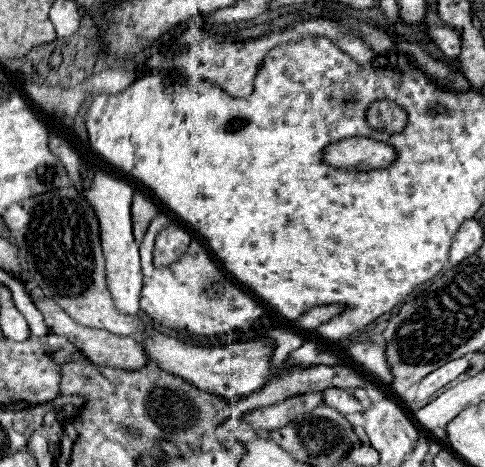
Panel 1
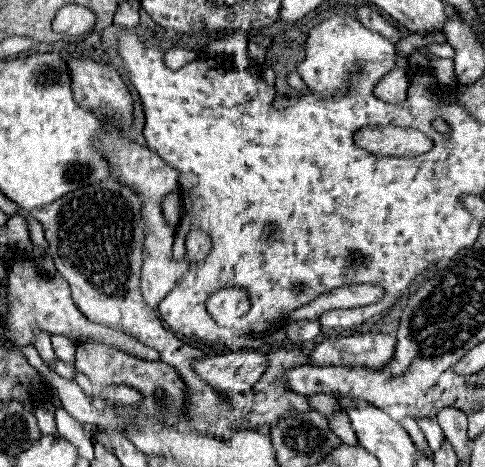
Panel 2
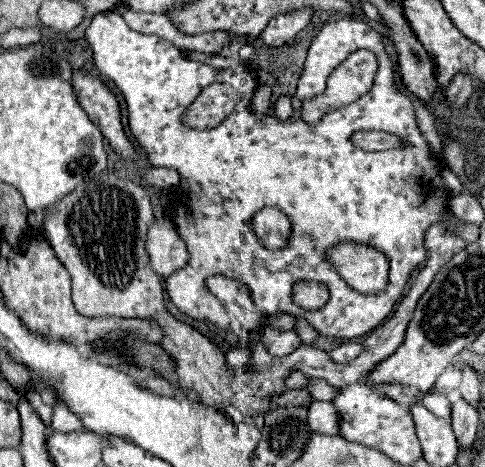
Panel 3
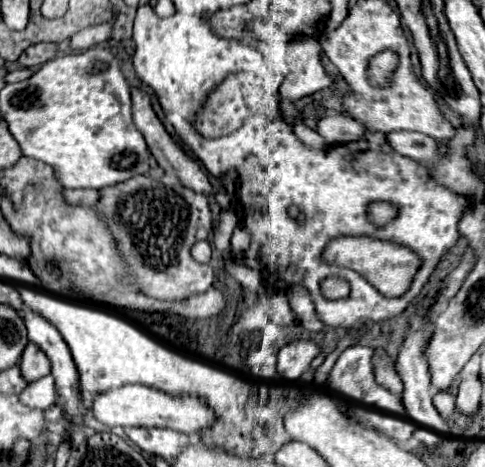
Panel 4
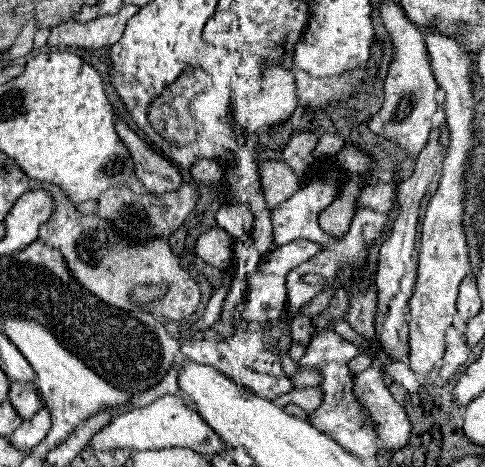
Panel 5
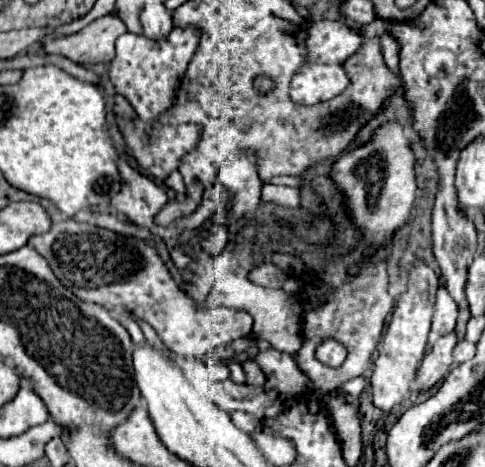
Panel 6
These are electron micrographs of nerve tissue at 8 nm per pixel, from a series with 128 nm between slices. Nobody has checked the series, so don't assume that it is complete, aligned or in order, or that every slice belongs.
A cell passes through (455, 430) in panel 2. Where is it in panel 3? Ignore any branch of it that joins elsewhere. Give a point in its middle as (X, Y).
(469, 390)

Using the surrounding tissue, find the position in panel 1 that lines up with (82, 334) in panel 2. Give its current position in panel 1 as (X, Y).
(66, 339)

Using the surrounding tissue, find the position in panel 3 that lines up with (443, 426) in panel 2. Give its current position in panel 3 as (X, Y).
(461, 416)

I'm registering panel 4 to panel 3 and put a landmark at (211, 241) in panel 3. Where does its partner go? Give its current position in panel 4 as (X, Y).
(247, 238)

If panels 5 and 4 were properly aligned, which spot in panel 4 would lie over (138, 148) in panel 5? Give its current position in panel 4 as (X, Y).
(166, 145)

